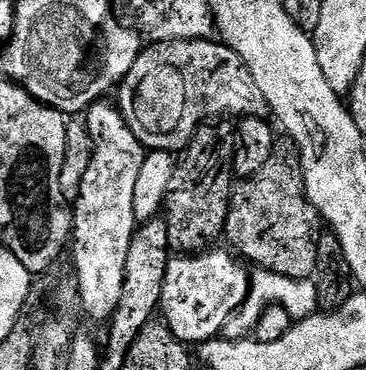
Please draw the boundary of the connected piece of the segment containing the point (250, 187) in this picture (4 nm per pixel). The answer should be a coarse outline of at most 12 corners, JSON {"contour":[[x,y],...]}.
{"contour":[[276,143],[234,193],[226,243],[314,277],[321,217],[299,149]]}

